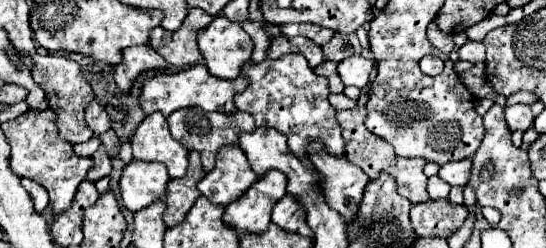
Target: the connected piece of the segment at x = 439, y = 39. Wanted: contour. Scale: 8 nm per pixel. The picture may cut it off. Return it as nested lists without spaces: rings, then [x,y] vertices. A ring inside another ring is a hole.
[[[436,19],[430,21],[430,25],[428,25],[428,39],[430,39],[430,43],[432,43],[436,49],[440,49],[440,51],[446,53],[446,55],[448,55],[448,53],[452,51],[452,47],[454,47],[454,43],[452,43],[452,35],[442,33],[442,31],[438,29]]]

